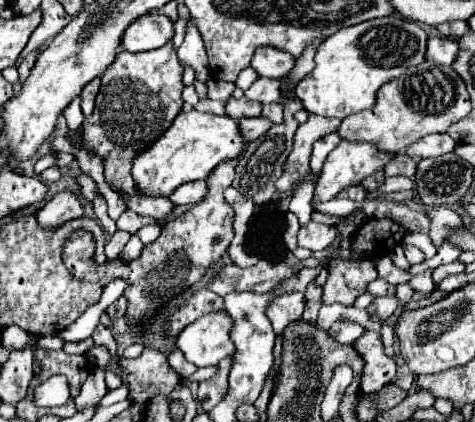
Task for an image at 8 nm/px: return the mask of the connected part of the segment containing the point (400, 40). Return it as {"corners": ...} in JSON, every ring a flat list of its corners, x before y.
{"corners":[[398,16,376,18,352,28,342,28,342,32,336,32,318,46,316,68,300,80,296,96,308,112,344,120,354,112,370,108,382,84,402,76,406,68,422,64,426,42,428,34,416,22]]}

